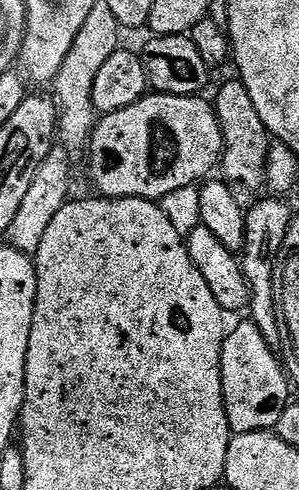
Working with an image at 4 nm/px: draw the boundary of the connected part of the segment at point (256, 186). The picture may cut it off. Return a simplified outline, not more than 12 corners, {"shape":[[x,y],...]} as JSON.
{"shape":[[242,79],[213,98],[222,174],[267,187],[273,137]]}

